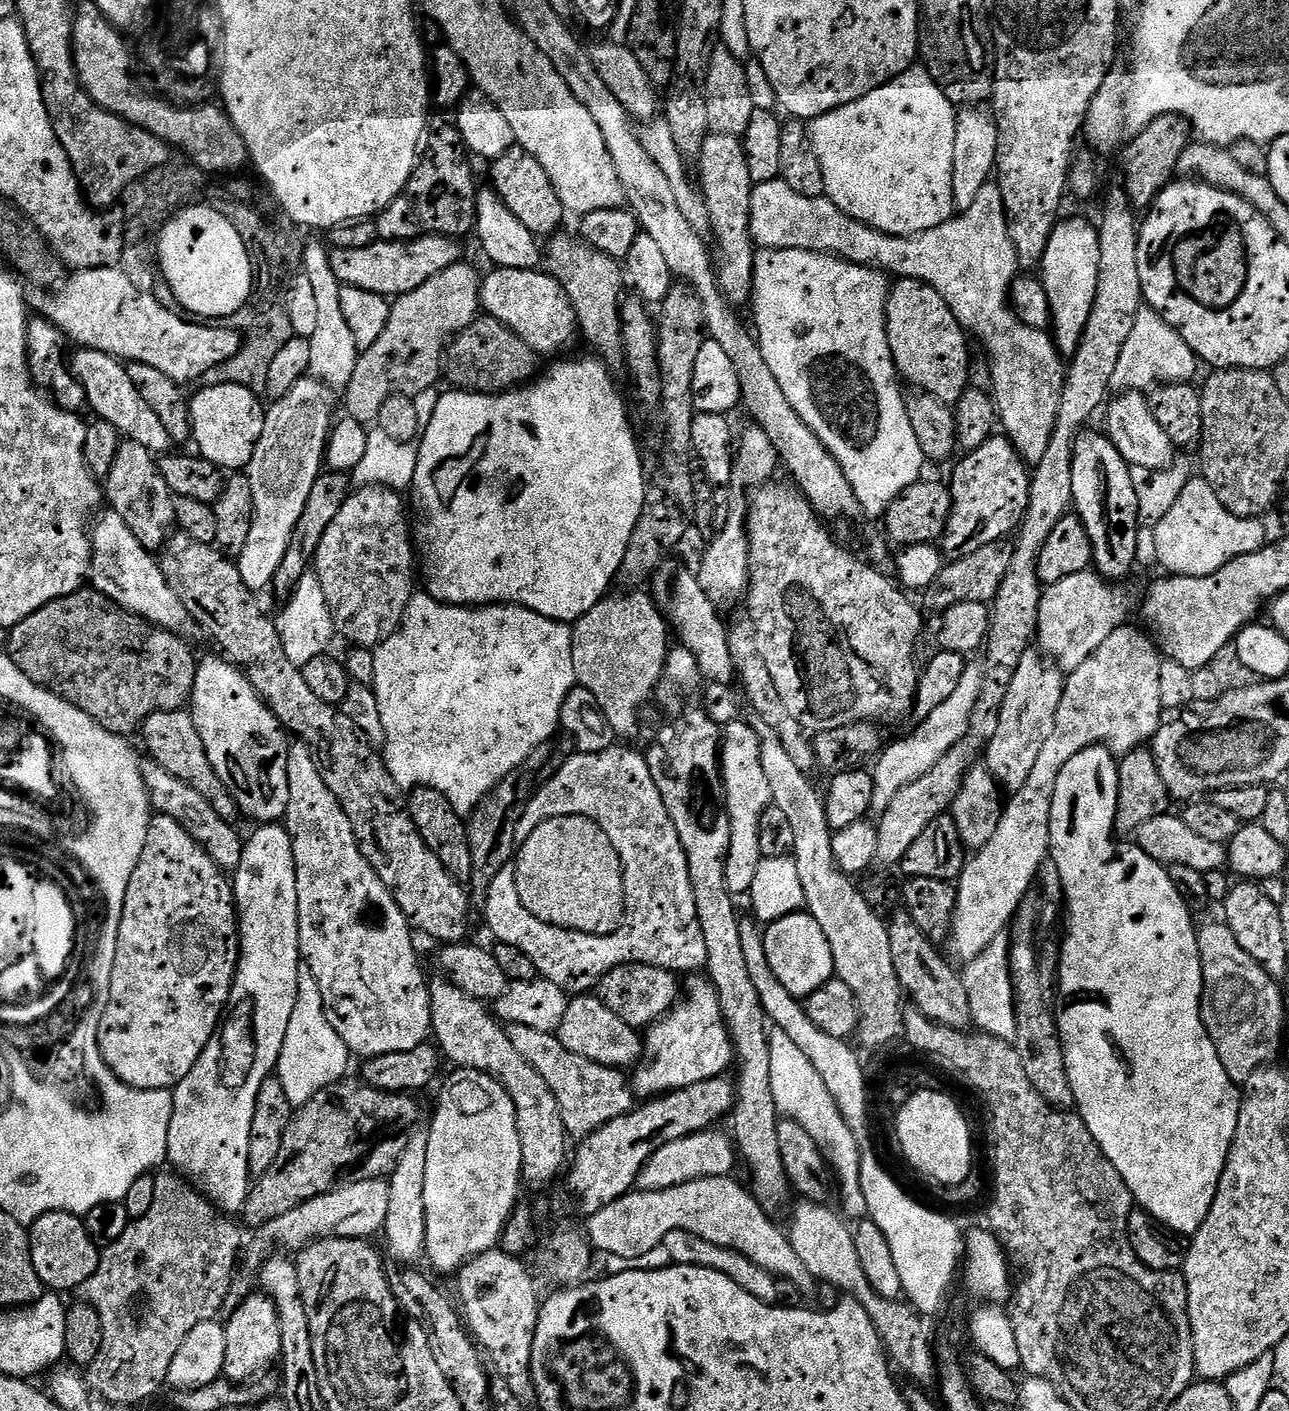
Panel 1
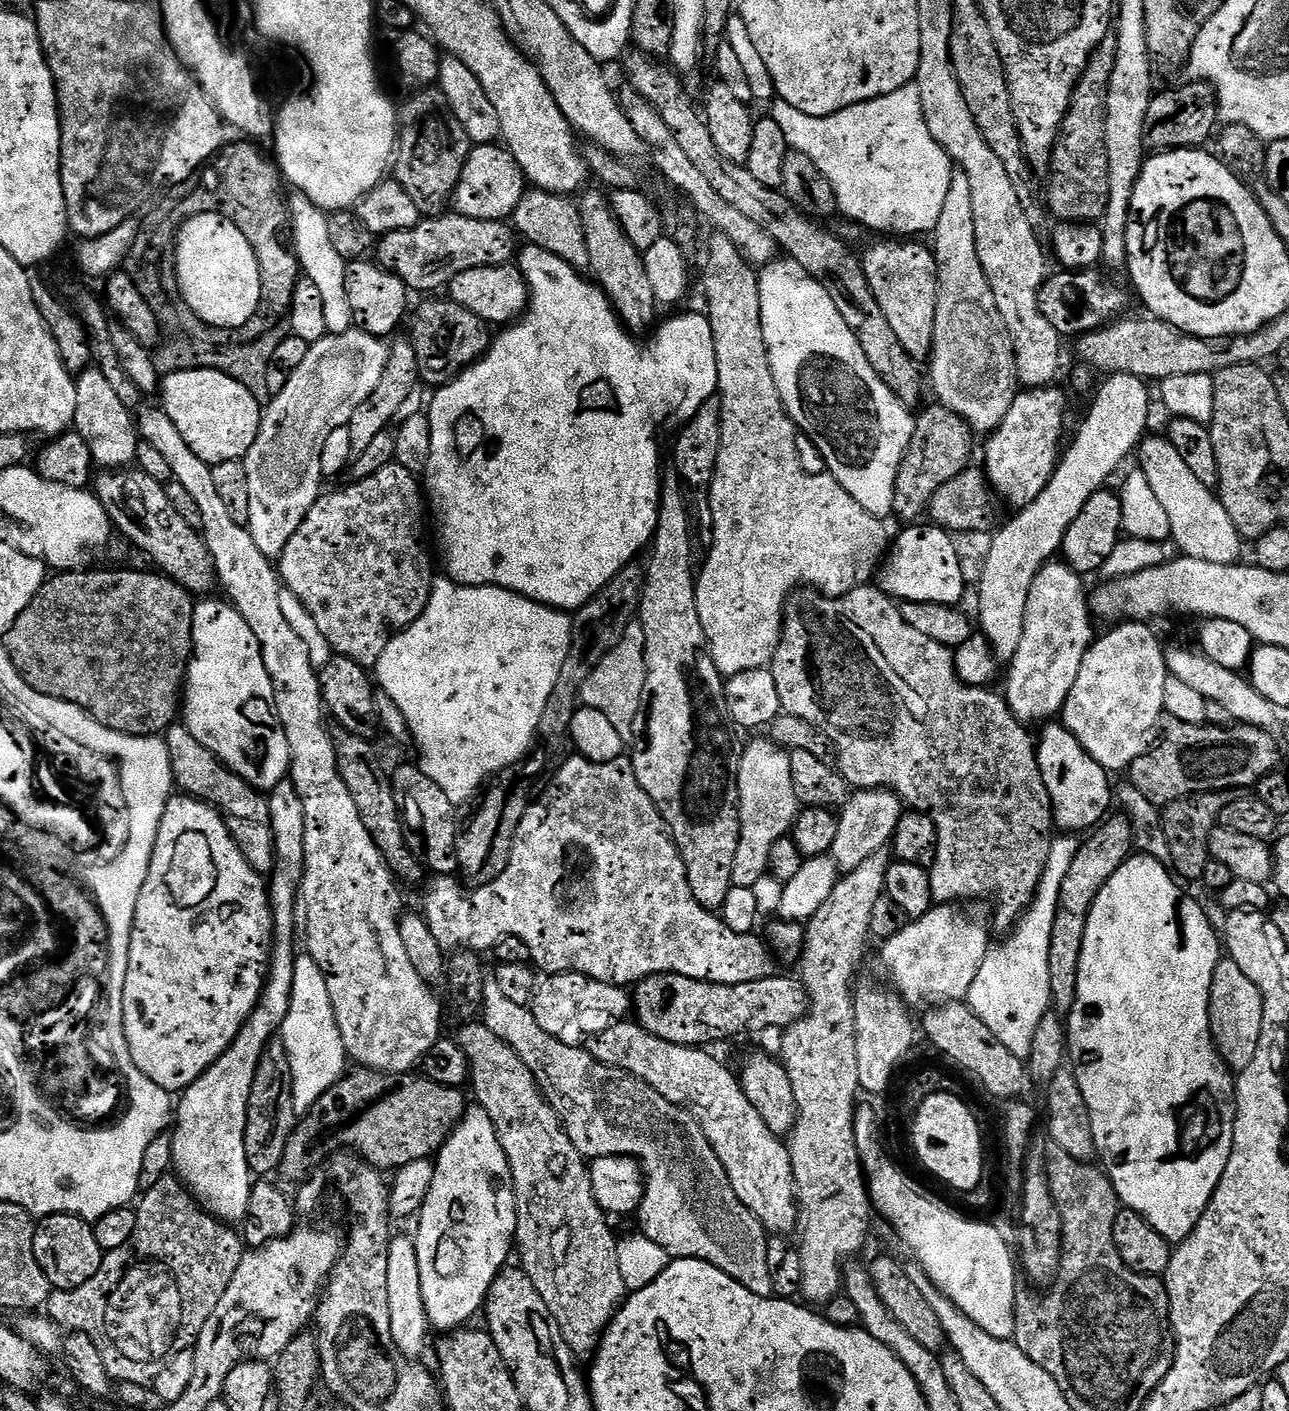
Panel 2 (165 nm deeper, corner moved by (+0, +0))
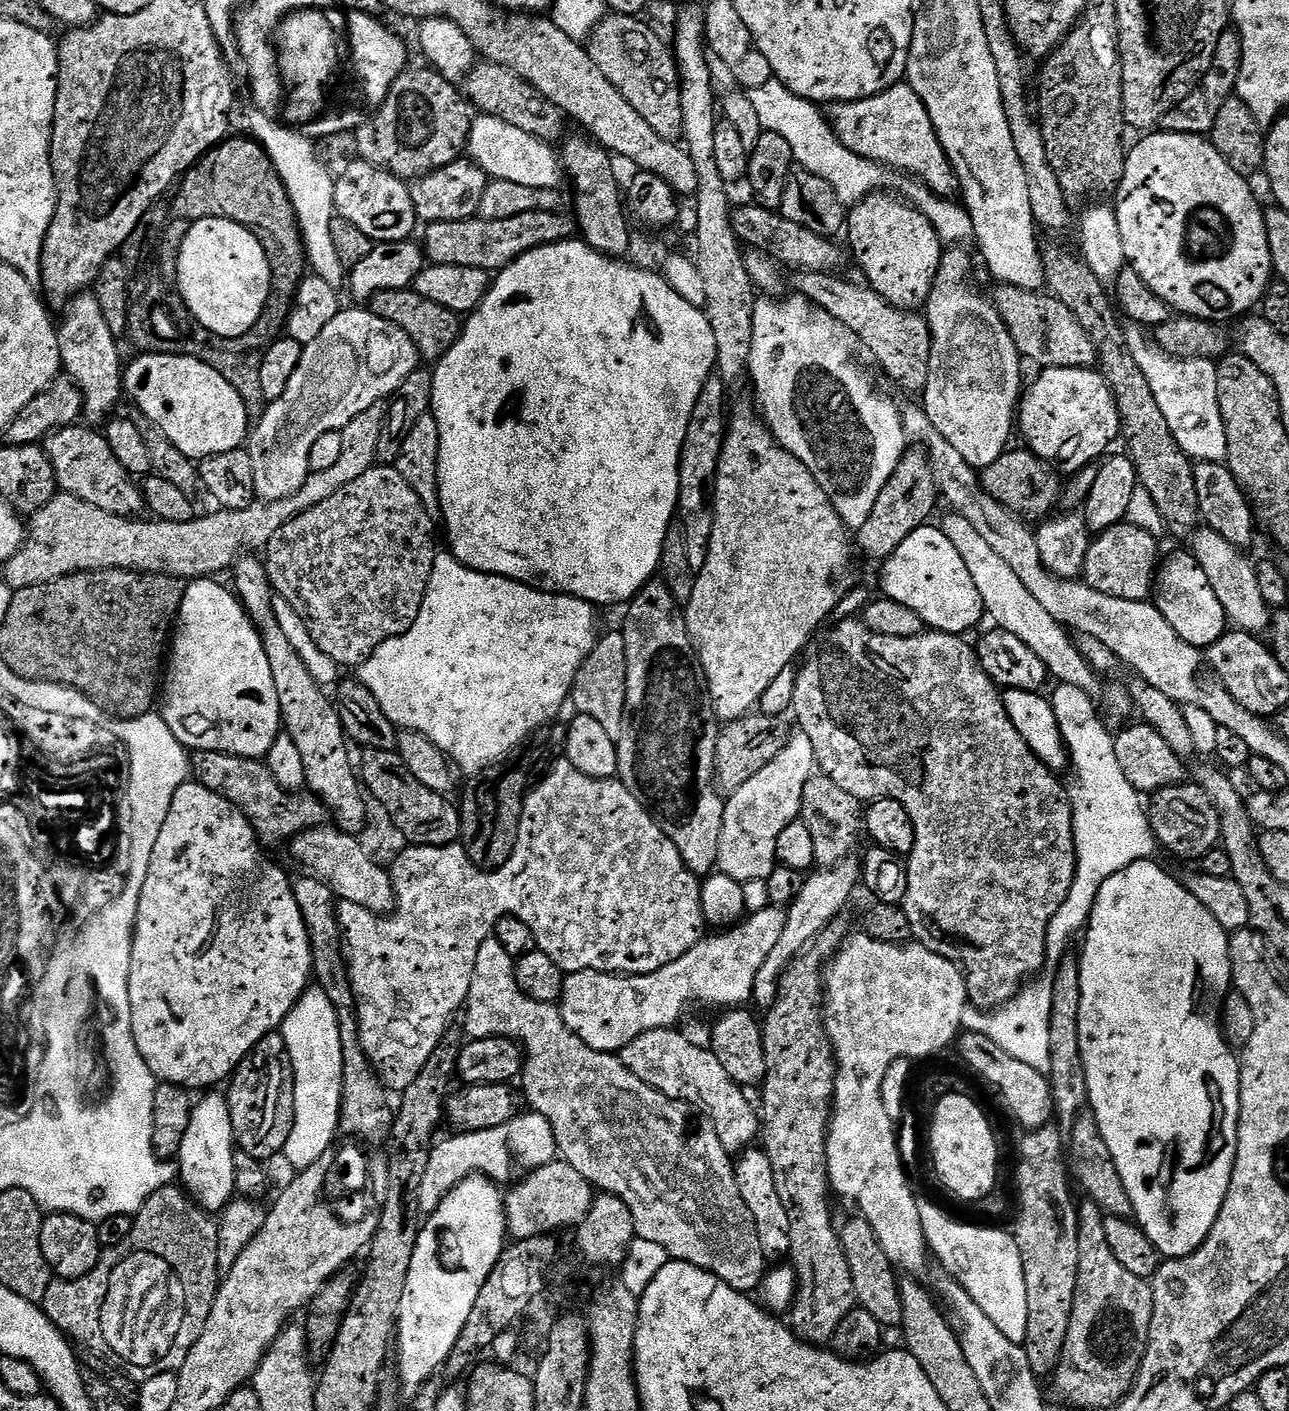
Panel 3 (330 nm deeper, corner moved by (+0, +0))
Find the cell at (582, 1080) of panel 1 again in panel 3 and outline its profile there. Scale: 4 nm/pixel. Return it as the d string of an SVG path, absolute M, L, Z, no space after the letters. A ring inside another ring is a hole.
M494 938L482 942L482 950L478 950L478 962L474 962L470 994L468 995L468 1003L463 1016L463 1031L471 1039L481 1040L491 1036L504 1036L507 1040L515 1040L523 1048L524 1070L522 1081L524 1080L524 1088L522 1087L522 1096L527 1107L533 1112L542 1114L542 1118L546 1118L550 1122L552 1132L556 1136L556 1147L559 1155L567 1164L574 1166L574 1170L578 1170L578 1174L582 1174L582 1178L586 1178L586 1182L590 1182L601 1193L617 1196L622 1202L626 1202L626 1206L630 1210L630 1218L634 1218L634 1230L637 1237L664 1247L671 1259L690 1262L694 1266L722 1278L722 1282L726 1282L739 1292L752 1294L755 1293L755 1288L757 1291L763 1285L766 1275L766 1261L762 1254L762 1246L758 1242L758 1226L754 1226L754 1217L751 1216L750 1209L746 1207L746 1202L742 1202L742 1194L738 1194L738 1182L736 1181L733 1157L722 1146L711 1119L707 1115L701 1114L692 1105L670 1098L666 1094L654 1090L646 1082L642 1082L620 1061L619 1055L611 1052L599 1052L590 1046L586 1046L586 1042L582 1042L582 1038L578 1038L578 1034L574 1034L568 1029L556 1004L538 1002L522 991L516 981L516 960L510 954L506 954L506 950L502 950L502 946Z

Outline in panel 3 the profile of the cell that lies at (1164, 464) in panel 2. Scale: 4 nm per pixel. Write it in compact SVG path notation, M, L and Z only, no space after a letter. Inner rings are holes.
M1206 526L1191 537L1190 544L1190 551L1200 567L1199 572L1206 574L1206 579L1210 581L1214 594L1218 594L1218 602L1222 602L1222 610L1226 610L1229 621L1242 632L1260 634L1263 628L1265 631L1270 624L1270 609L1262 598L1253 561L1248 561L1241 549L1226 542L1222 534L1214 534L1214 530Z

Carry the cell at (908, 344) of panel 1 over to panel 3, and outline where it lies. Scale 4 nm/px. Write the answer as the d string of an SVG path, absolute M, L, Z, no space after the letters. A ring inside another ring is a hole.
M881 190L871 192L861 204L851 205L846 216L847 247L851 259L856 259L864 271L863 279L869 288L902 310L920 312L936 281L942 245L928 219L911 203L901 200Z

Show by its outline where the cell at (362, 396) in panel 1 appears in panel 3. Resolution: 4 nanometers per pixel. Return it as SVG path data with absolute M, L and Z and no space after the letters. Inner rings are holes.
M384 402L370 406L370 410L362 410L358 418L354 418L347 426L340 429L342 454L338 457L338 462L330 466L330 470L309 472L302 490L298 490L290 498L257 502L246 506L246 510L215 510L216 512L210 513L209 516L197 515L196 519L190 522L170 522L152 518L140 520L144 518L129 518L124 514L98 510L98 506L90 506L90 502L82 502L82 498L74 494L57 491L55 498L46 502L42 510L31 513L30 523L26 528L25 542L2 566L2 578L15 590L29 588L35 584L52 584L58 578L75 572L101 572L107 568L116 568L119 572L147 574L152 578L163 574L165 577L179 578L185 582L219 577L221 575L219 572L224 572L227 568L229 571L245 550L267 549L270 538L274 538L274 534L278 534L278 530L282 530L286 522L318 506L318 502L326 502L326 498L338 494L342 486L350 486L354 478L362 478L366 470L374 467L378 460L378 438L382 435L382 426L387 416L388 404Z

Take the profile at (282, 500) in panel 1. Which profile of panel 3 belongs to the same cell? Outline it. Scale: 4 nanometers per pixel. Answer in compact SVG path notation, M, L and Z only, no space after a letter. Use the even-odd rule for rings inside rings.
M352 307L356 308L349 312L348 309L341 310L334 322L330 322L330 326L314 338L314 342L304 345L302 362L298 362L298 370L294 370L286 386L286 394L271 401L264 416L255 421L251 429L246 450L250 454L250 462L254 462L254 486L261 501L285 500L302 490L312 471L310 450L314 450L314 442L318 442L322 434L339 432L351 420L358 418L362 410L370 410L370 406L387 401L418 367L418 353L406 330L394 326L394 322L386 322L386 318L378 318L363 307Z

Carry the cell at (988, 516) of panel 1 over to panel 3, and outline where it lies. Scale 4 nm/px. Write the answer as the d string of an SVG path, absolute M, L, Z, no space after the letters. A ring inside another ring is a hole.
M1095 367L1045 368L1040 374L1041 376L1029 388L1027 385L1018 405L1019 435L1020 432L1024 435L1024 440L1028 443L1025 444L1027 451L1033 452L1038 458L1060 465L1076 456L1077 465L1075 467L1083 470L1093 462L1099 461L1109 451L1107 448L1115 440L1117 443L1118 437L1121 435L1120 415L1114 394L1110 390L1106 378Z

